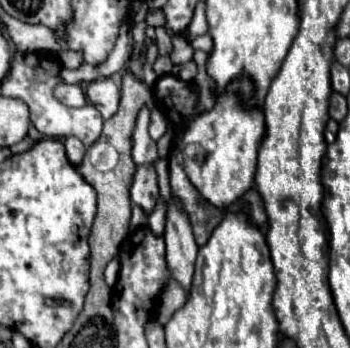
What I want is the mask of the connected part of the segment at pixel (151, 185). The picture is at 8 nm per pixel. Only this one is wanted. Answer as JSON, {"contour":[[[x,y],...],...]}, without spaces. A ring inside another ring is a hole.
{"contour":[[[137,165],[129,191],[131,191],[131,201],[149,213],[159,197],[155,169],[151,165]]]}

